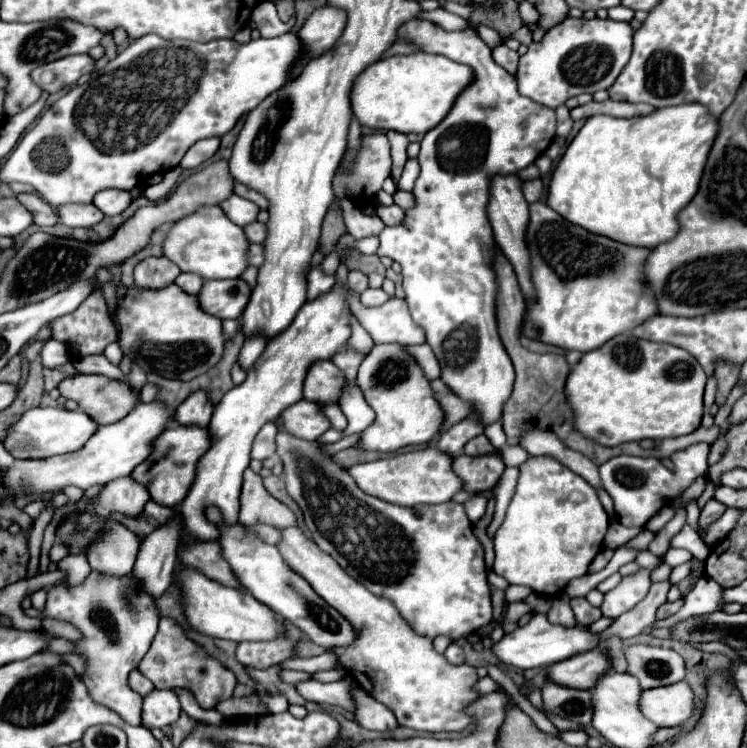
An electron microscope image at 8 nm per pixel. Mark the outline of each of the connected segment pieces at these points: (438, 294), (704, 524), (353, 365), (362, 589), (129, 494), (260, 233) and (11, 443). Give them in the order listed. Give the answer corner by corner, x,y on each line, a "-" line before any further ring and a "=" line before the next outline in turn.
412,20
400,28
398,40
402,38
408,38
408,44
418,44
422,52
442,54
454,62
468,64
474,70
476,80
472,86
468,86
468,90
464,90
464,94
458,96
452,112
436,128
424,134
418,154
420,176
412,190
416,204
414,208
406,210
404,220
398,226
388,226
382,230
378,256
388,256
402,266
404,292
410,314
414,322
428,334
426,342
432,346
442,366
442,380
460,398
472,404
472,410
480,414
480,420
486,426
502,418
502,406
504,400
508,400
512,394
514,378
508,352
500,342
500,334
496,334
496,272
490,264
496,256
496,242
486,216
490,182
498,174
518,174
538,156
542,156
542,152
556,136
556,118
552,108
536,104
518,92
516,78
502,66
496,66
490,48
480,40
474,28
462,32
446,32
434,22
=
708,500
706,506
702,508
700,512
700,520
698,520
698,526
700,530
706,530
710,526
710,522
716,522
722,514
724,514
726,506
722,502
716,502
716,500
=
342,348
334,358
332,358
332,362
336,364
336,366
340,366
340,370
344,372
344,376
346,376
346,380
348,382
354,382
356,380
356,372
358,372
358,366
360,366
360,362
366,358
366,354
360,354
358,350
354,350
354,348
=
300,528
282,530
278,550
286,564
312,584
316,594
352,622
356,642
352,642
352,646
334,646
330,652
338,656
340,666
344,666
370,696
394,712
400,726
420,732
462,732
474,724
474,718
466,712
466,708
482,696
474,688
478,682
474,666
450,664
432,648
432,638
418,636
410,630
388,598
374,596
366,586
356,582
336,560
308,540
=
124,476
108,482
106,488
92,498
88,508
93,514
105,517
112,512
124,512
136,516
140,514
140,510
148,500
150,500
148,488
136,482
132,476
=
252,222
252,224
244,226
244,230
246,230
246,236
248,236
248,240
250,240
252,244
254,244
254,242
264,242
266,232
268,232
268,228
266,228
264,222
=
32,408
8,430
4,446
14,458
50,458
56,454
68,454
72,450
80,450
80,446
88,442
88,438
96,432
96,428
98,424
82,410

